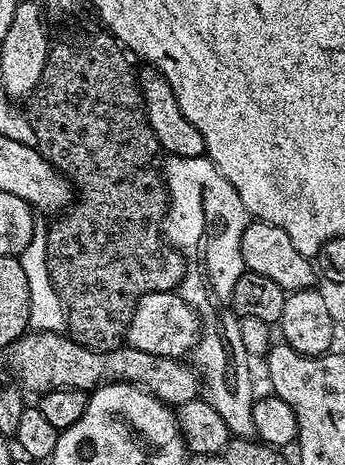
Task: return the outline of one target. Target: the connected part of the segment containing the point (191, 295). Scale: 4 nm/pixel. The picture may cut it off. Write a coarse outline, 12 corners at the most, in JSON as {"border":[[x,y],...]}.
{"border":[[207,155],[169,156],[164,236],[190,354],[231,436],[256,437],[241,318],[216,317],[246,272],[250,215]]}

